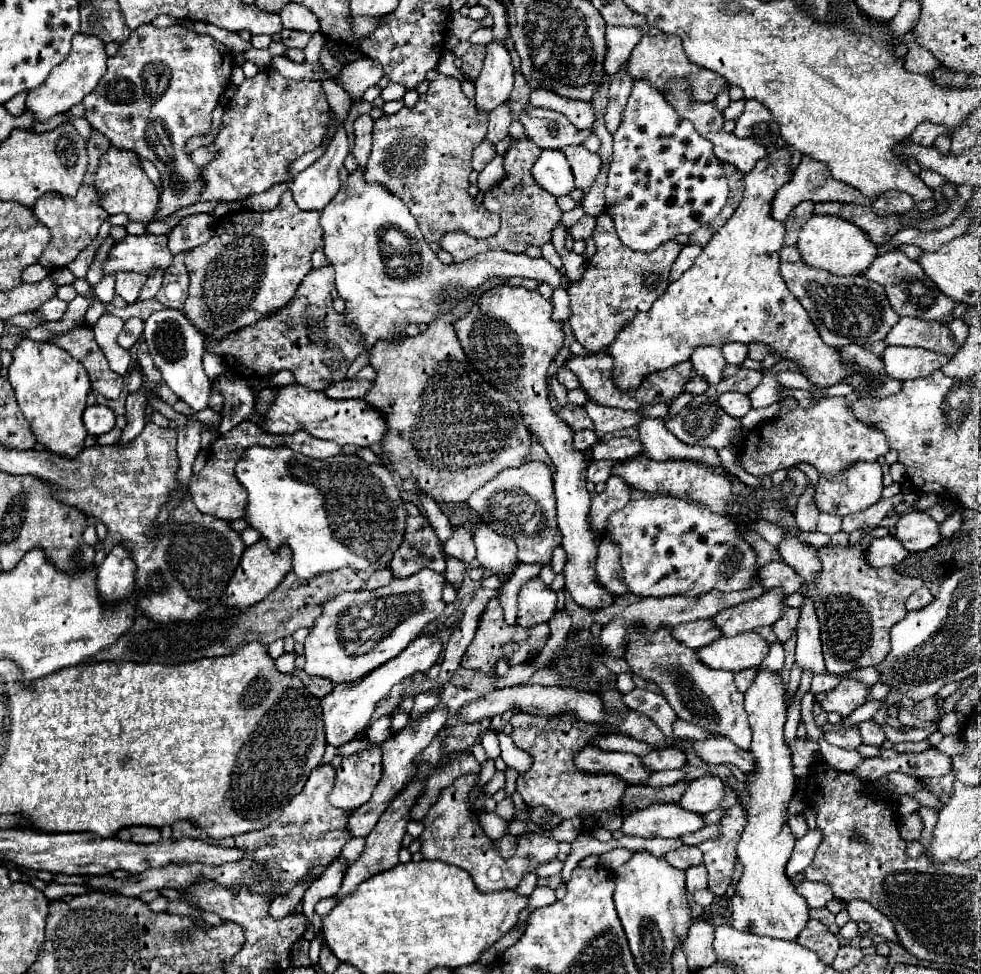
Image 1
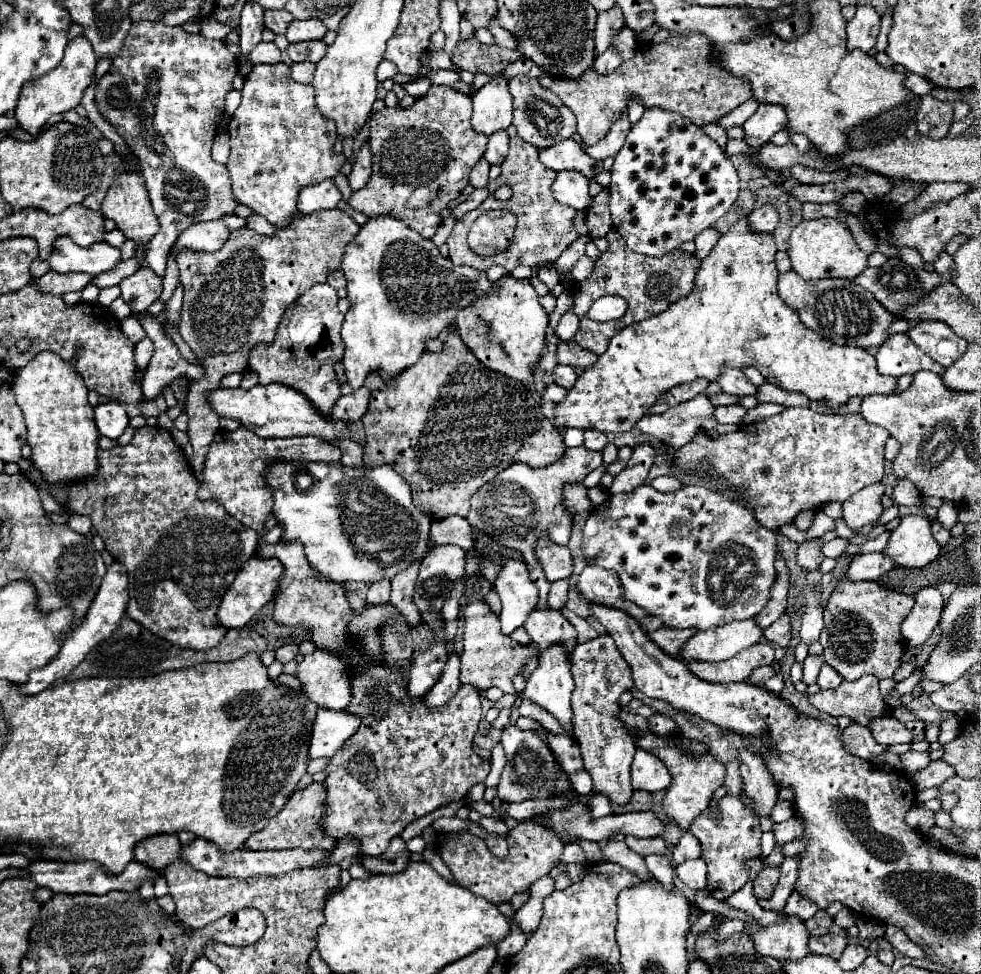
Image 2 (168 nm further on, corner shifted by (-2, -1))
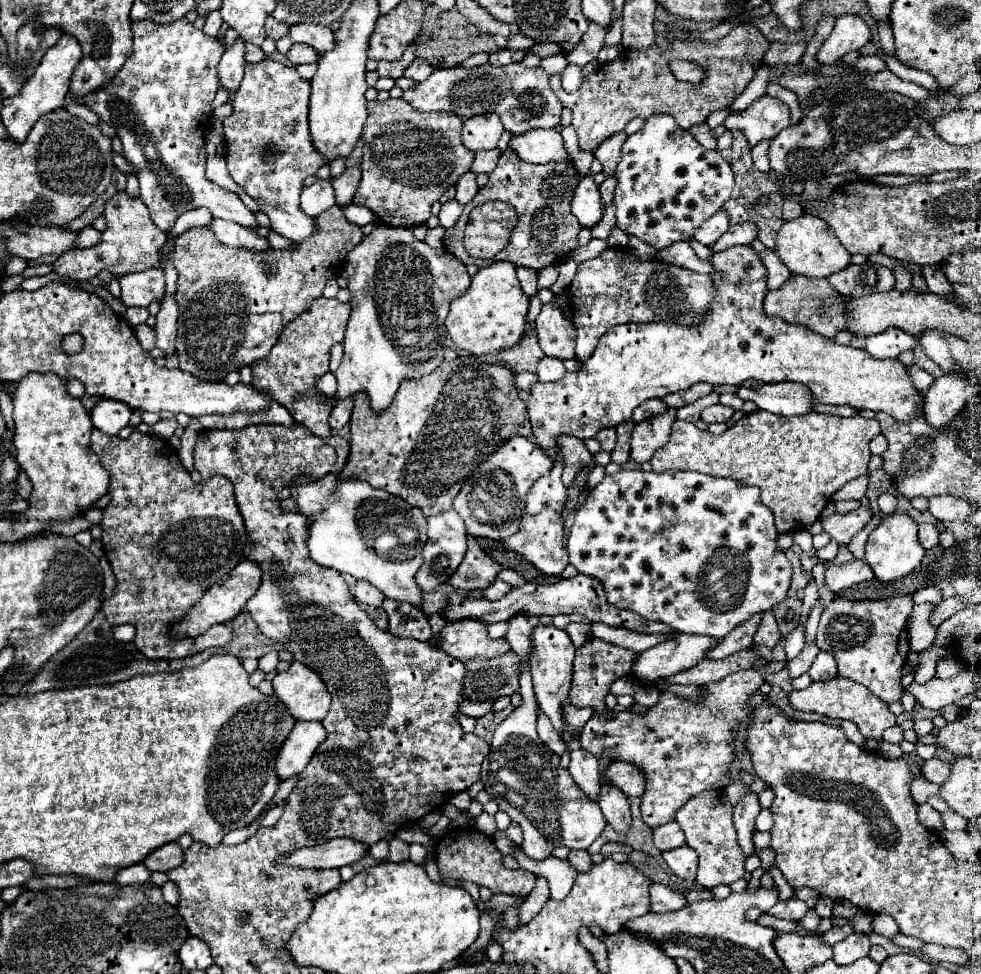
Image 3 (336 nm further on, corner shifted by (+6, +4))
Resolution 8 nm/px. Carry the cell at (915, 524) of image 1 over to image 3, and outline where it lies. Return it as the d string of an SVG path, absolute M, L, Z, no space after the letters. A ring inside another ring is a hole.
M893 513L885 515L881 523L871 531L867 539L867 549L865 549L865 559L875 577L883 583L901 579L915 571L921 565L921 559L925 555L925 549L917 541L917 523L905 515L905 513Z

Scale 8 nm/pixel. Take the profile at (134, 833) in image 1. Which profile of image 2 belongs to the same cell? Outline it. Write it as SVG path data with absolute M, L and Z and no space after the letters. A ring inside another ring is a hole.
M155 834L135 846L135 860L155 870L165 870L179 858L179 848L181 842L175 834Z

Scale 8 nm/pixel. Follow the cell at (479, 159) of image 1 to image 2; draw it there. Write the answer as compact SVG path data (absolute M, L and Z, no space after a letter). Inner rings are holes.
M481 158L481 160L473 166L469 180L471 180L471 184L473 184L475 188L485 188L485 186L487 186L487 182L489 182L489 168L491 168L491 164L487 164L485 158Z

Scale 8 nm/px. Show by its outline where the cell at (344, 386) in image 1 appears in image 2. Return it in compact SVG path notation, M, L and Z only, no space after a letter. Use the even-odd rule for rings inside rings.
M361 386L359 390L355 390L347 396L341 396L331 410L331 418L333 420L351 420L351 422L361 420L361 416L367 410L369 398L371 398L371 392L365 386Z

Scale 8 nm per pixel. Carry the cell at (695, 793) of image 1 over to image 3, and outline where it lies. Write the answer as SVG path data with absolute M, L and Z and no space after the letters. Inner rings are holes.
M757 669L733 673L731 677L725 677L723 681L703 685L703 699L699 701L685 701L683 697L677 697L673 693L661 693L657 705L649 707L645 713L633 713L629 709L619 711L613 719L597 717L593 715L583 731L581 731L581 747L589 751L591 755L605 757L605 751L609 753L611 761L625 761L633 763L641 769L645 775L645 793L641 797L641 815L643 821L649 827L659 827L663 823L673 821L679 807L683 807L691 797L699 795L705 789L723 789L731 783L729 779L729 765L735 759L733 741L737 737L737 731L741 727L741 721L749 715L749 697L759 691L759 687L765 683L763 675Z

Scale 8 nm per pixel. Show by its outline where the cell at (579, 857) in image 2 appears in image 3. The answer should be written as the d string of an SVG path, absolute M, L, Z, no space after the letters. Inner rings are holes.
M581 849L569 853L569 863L577 869L577 873L585 873L585 871L589 871L593 867L593 861L591 861L589 853L581 851Z

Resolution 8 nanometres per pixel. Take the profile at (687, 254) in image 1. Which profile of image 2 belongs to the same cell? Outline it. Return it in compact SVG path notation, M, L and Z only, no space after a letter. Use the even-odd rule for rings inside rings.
M709 228L709 230L703 230L703 232L695 238L695 246L697 246L697 248L695 248L695 254L693 254L693 256L695 256L697 260L707 258L707 254L711 252L711 248L713 248L715 242L719 240L719 236L721 236L721 234L715 232L715 230L711 230L711 228Z

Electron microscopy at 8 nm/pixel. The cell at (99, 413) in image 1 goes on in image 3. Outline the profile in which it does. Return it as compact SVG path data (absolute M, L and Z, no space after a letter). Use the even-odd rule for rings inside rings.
M101 399L91 413L91 421L99 431L107 435L119 435L119 431L129 425L131 413L133 409L127 403Z

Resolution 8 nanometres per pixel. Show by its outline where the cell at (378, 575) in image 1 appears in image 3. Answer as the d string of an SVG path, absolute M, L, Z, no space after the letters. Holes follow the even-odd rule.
M357 581L357 585L355 585L355 601L357 601L357 603L381 607L383 599L385 599L383 593L379 593L379 589L375 589L371 583L367 583L367 581Z

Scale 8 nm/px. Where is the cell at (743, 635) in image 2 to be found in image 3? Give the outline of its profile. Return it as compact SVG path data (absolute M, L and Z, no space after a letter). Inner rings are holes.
M681 633L675 639L667 639L643 651L631 673L645 683L655 683L697 665L703 659L703 653L711 649L711 645L715 645L715 639L711 637Z

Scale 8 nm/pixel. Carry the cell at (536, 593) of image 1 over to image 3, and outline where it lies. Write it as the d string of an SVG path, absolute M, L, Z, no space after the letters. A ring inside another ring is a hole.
M537 625L535 633L533 633L533 641L535 641L535 657L531 657L531 675L533 675L537 703L539 703L539 709L551 719L555 731L559 735L563 735L567 731L567 723L563 719L563 705L565 705L569 689L571 689L575 647L573 647L569 635L553 625L551 627Z

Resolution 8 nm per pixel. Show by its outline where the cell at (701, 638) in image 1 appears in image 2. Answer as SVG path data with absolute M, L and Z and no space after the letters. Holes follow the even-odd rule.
M663 626L659 630L655 630L649 638L667 654L671 656L679 656L683 646L687 644L687 640L691 638L691 634L695 634L697 630L695 628L669 628L669 626Z

